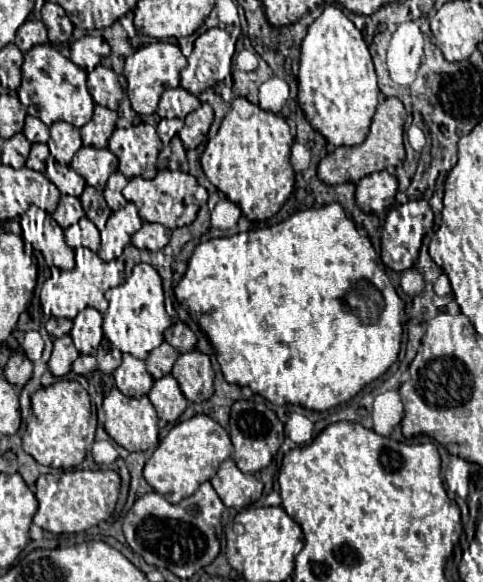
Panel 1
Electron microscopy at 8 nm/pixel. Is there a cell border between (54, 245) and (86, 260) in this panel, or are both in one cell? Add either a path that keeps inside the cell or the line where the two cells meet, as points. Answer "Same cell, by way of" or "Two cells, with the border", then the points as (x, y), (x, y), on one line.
Two cells, with the border (48, 268), (56, 266), (61, 270), (72, 270), (76, 264), (74, 250)

